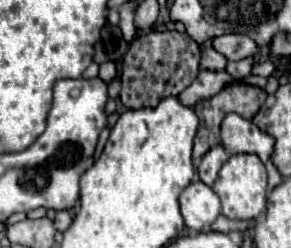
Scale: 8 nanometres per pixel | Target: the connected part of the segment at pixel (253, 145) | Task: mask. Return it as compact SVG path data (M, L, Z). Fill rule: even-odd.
M231 114L227 116L227 120L223 120L221 144L229 154L257 154L263 162L267 162L273 154L275 140L267 132L259 130L251 120Z

